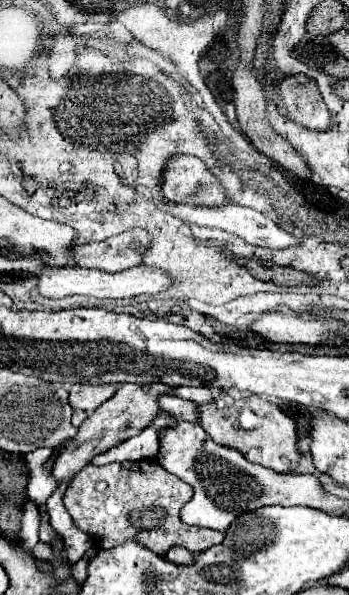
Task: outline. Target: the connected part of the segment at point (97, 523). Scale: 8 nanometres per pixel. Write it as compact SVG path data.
M125 461L105 467L87 465L83 473L69 483L63 503L75 525L93 537L101 549L113 549L125 539L135 539L145 549L165 555L171 547L185 547L191 553L201 553L223 541L223 533L203 527L185 525L179 519L181 507L193 497L193 489L179 477L169 475L157 461Z

